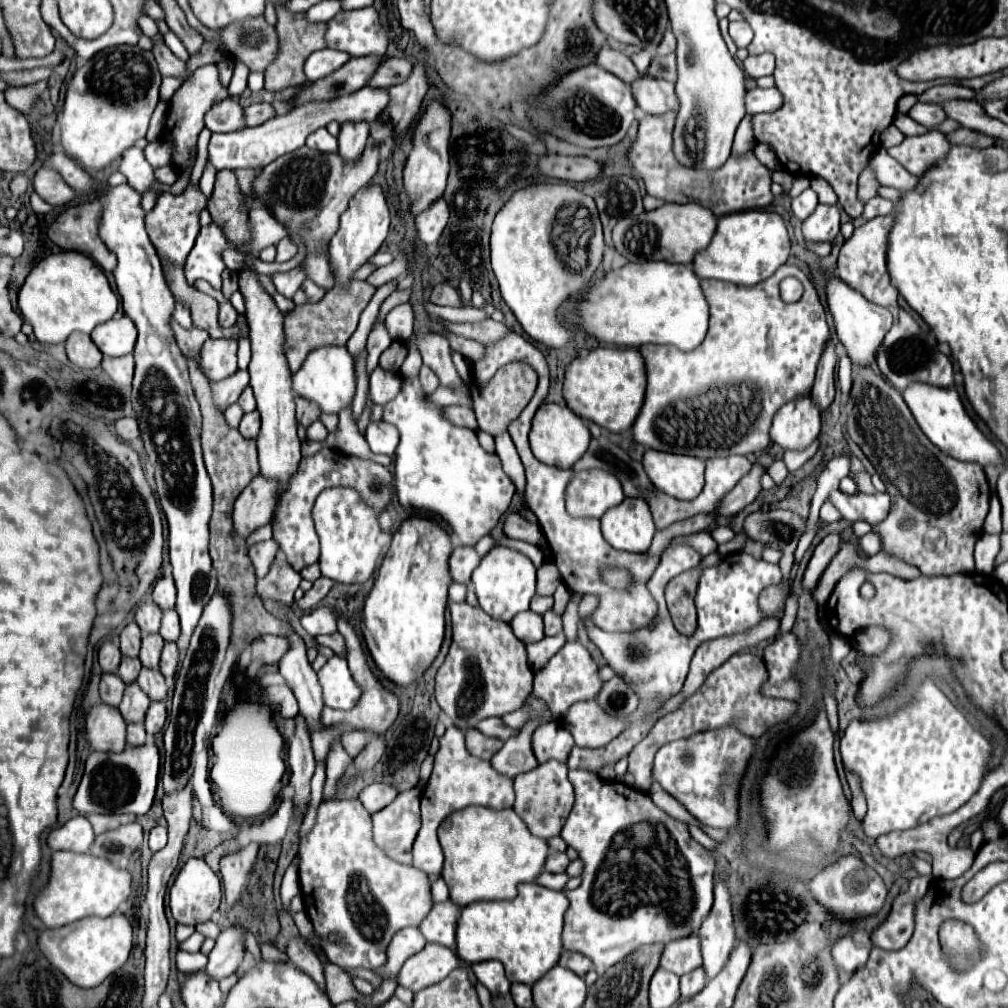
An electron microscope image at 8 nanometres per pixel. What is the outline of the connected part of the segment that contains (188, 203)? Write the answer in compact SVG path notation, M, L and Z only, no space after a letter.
M187 186L187 190L179 196L165 196L165 200L157 200L155 208L145 216L145 226L149 232L149 238L157 250L157 254L163 258L165 262L165 278L167 278L167 268L169 266L177 266L177 268L185 268L185 260L195 244L197 232L199 232L199 210L203 210L207 204L205 196L199 192L199 188Z

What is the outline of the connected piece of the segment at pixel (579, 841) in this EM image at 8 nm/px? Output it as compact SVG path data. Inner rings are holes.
M581 768L571 770L569 780L575 788L575 806L563 826L561 838L579 852L585 868L581 886L565 892L571 904L565 912L563 946L589 956L601 976L607 968L625 960L641 946L665 946L673 940L697 934L713 906L715 860L711 852L691 838L683 822L657 808L649 794L633 792L631 786L617 780L601 780L595 772Z

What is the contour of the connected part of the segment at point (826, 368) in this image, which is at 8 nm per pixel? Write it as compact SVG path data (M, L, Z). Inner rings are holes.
M829 342L829 348L825 348L825 356L821 356L817 378L811 390L811 400L819 406L819 410L827 410L835 398L835 364L837 354L833 342Z

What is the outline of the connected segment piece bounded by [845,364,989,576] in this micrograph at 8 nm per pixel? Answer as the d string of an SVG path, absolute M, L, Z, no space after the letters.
M867 364L855 366L853 370L853 388L845 402L845 416L849 438L875 466L879 478L887 486L887 494L891 496L889 516L881 524L873 526L873 530L879 532L883 538L883 550L917 566L921 574L951 576L961 572L973 572L973 546L983 534L983 522L989 512L989 484L983 468L979 464L965 464L953 460L949 456L943 456L939 448L933 448L927 436L919 430L901 392L889 386L889 382L883 376L875 374L873 368Z

